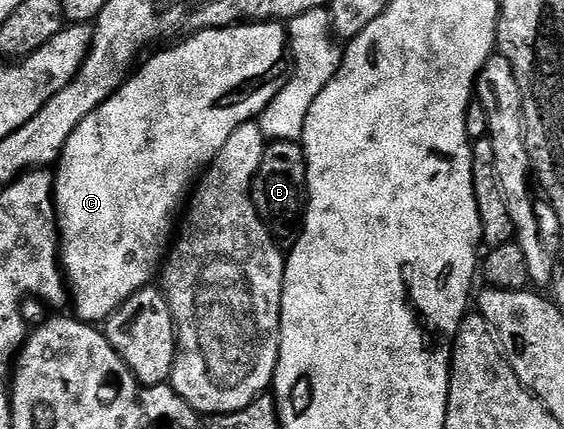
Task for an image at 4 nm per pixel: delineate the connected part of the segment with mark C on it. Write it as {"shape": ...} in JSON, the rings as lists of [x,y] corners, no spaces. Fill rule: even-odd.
{"shape":[[[252,21],[224,29],[201,29],[192,34],[188,41],[147,62],[144,60],[138,66],[139,74],[137,69],[134,75],[128,76],[123,86],[69,135],[63,156],[57,162],[55,208],[59,219],[61,264],[78,320],[106,322],[134,293],[148,288],[154,277],[156,280],[189,190],[217,151],[225,147],[225,139],[246,121],[256,120],[284,87],[284,78],[275,74],[275,68],[286,53],[288,56],[289,33],[280,22]]]}

